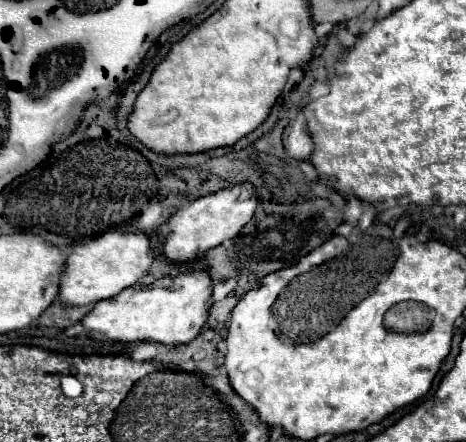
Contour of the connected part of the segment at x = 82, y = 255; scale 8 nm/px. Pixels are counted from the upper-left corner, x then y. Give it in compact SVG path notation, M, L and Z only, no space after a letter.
M128 229L124 233L108 231L98 239L74 247L60 275L58 301L64 307L76 307L114 297L126 287L134 287L150 269L152 261L154 261L154 251L150 249L150 237L146 233L136 229Z

